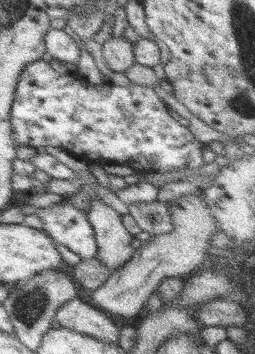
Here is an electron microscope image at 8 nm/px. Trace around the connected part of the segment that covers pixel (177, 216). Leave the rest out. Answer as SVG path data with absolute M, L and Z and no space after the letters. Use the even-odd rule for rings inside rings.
M201 192L183 195L167 202L173 225L171 232L147 239L141 247L134 249L133 256L123 266L111 271L110 275L91 291L89 302L95 308L107 314L131 318L138 314L138 310L146 304L147 298L164 278L185 279L201 268L205 262L206 250L211 246L210 236L217 234L217 230L213 217L199 194Z

